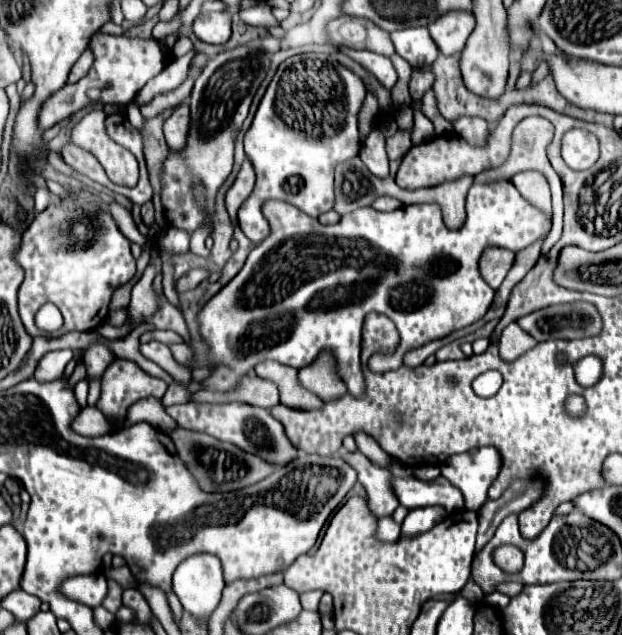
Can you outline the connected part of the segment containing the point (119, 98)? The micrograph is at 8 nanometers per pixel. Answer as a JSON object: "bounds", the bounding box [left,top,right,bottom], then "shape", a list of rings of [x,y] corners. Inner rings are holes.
{"bounds":[39,31,167,129],"shape":[[[97,31],[97,35],[91,37],[89,41],[89,49],[93,51],[93,65],[89,69],[89,73],[77,81],[75,85],[65,85],[61,91],[57,91],[55,95],[51,95],[39,113],[39,125],[43,129],[53,127],[55,123],[59,123],[61,119],[65,119],[67,115],[83,109],[87,105],[87,101],[91,103],[119,103],[119,105],[127,105],[135,99],[135,95],[143,89],[143,85],[159,75],[167,61],[163,55],[163,49],[159,47],[157,39],[141,39],[141,37],[125,37],[125,35],[107,35],[103,31]]]}

